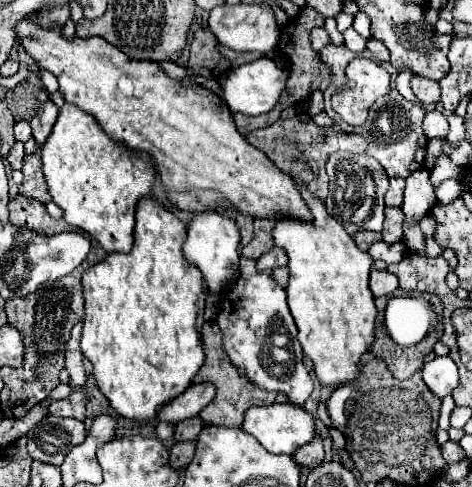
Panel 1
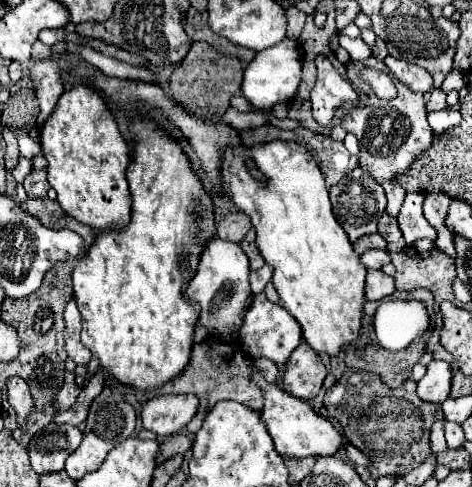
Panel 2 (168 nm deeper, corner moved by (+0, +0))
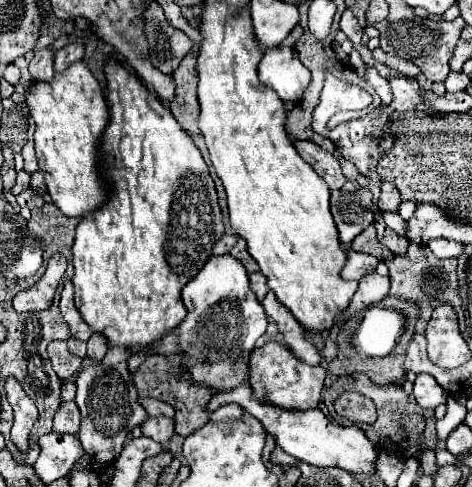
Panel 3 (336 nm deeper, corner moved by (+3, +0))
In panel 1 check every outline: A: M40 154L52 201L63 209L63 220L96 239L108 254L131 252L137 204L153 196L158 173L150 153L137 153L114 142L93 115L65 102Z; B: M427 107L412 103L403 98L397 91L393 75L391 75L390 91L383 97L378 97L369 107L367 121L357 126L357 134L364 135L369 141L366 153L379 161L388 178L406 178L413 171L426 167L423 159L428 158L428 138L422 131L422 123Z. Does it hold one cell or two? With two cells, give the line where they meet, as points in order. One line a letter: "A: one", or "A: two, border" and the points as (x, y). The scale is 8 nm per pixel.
A: one
B: one

